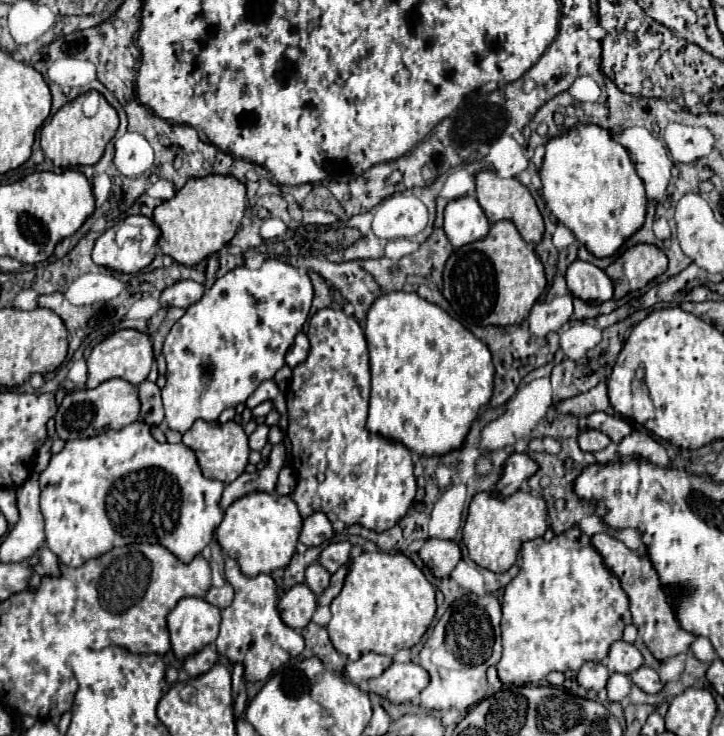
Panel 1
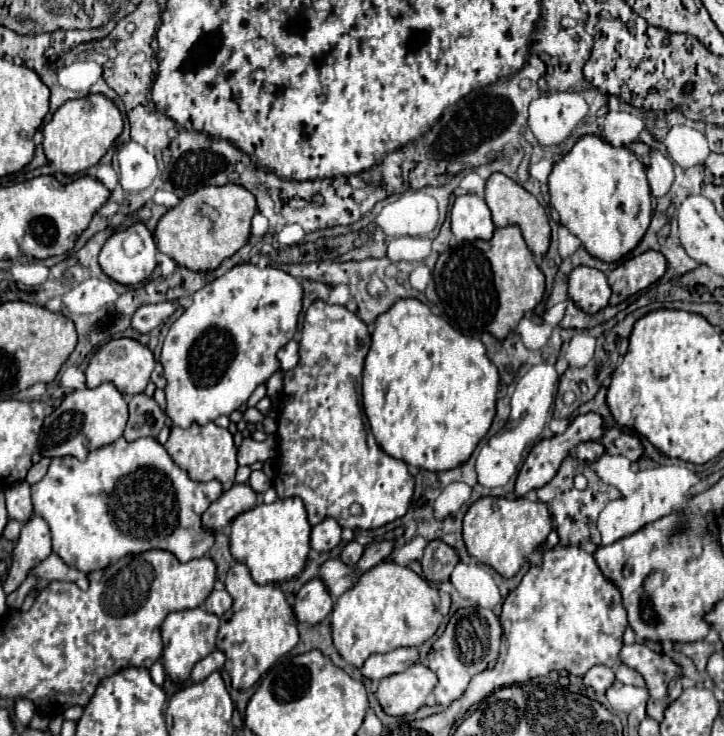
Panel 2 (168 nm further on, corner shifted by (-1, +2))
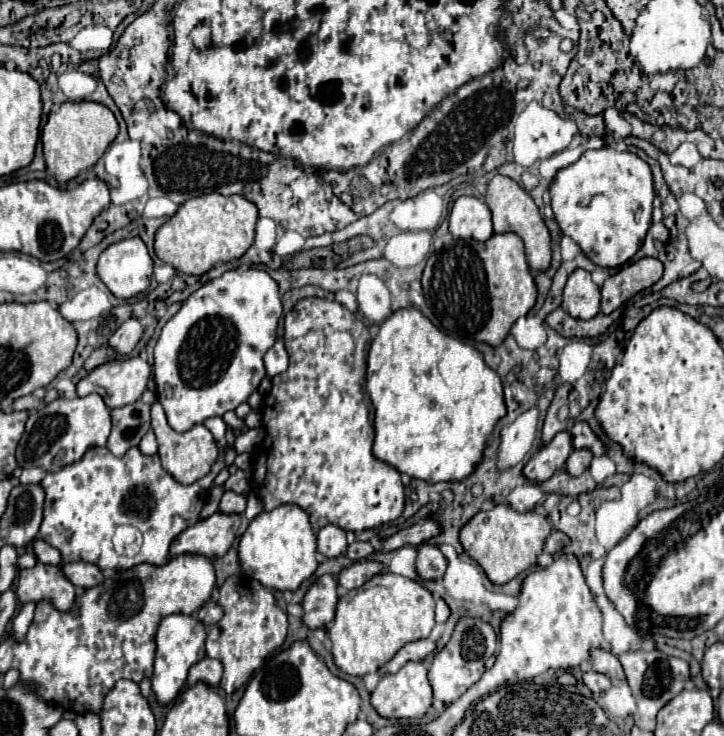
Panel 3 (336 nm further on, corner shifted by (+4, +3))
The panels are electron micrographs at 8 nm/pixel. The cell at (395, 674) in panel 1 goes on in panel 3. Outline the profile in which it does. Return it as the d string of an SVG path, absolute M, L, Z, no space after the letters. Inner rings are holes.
M407 662L397 674L387 674L371 692L373 708L385 718L421 718L431 706L427 668Z

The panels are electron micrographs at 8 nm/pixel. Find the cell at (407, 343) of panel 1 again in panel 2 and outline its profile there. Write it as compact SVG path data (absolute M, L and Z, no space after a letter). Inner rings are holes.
M418 299L396 301L374 325L372 347L364 363L362 403L378 445L390 457L426 471L438 473L464 465L488 433L496 415L500 377L498 369L486 357L482 341L458 333Z

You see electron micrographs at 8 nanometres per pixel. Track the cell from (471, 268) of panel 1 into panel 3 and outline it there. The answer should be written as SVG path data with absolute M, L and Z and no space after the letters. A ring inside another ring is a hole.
M505 232L505 234L493 234L487 242L455 240L451 246L433 252L423 270L423 294L429 308L441 322L441 328L449 336L461 342L473 338L479 342L487 342L489 346L499 346L509 334L513 322L519 316L525 316L535 306L537 286L531 268L525 260L523 240L515 232Z

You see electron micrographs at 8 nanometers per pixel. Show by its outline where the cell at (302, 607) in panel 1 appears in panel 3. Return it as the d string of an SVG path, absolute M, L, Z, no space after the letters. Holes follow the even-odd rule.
M319 576L303 596L303 622L309 628L321 628L335 616L337 580L335 576Z

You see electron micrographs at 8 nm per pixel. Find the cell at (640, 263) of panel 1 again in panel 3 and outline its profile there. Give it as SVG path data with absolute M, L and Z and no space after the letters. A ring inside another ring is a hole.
M641 258L623 266L617 274L609 276L601 286L601 312L611 314L633 294L653 286L663 274L663 264L657 258Z

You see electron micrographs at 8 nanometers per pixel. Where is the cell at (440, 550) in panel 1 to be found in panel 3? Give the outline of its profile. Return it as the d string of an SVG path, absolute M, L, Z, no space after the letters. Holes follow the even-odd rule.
M421 544L417 548L417 574L423 580L441 580L447 570L447 558L435 544Z

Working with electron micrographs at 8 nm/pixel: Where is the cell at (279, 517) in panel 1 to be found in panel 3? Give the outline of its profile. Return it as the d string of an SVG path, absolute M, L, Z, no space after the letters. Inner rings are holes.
M281 504L271 512L255 516L239 538L237 552L243 574L273 590L297 590L299 584L317 568L315 532L305 510L293 504Z

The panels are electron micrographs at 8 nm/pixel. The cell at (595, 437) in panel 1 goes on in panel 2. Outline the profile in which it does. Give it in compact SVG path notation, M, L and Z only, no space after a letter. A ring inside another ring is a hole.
M588 441L588 443L580 443L576 447L576 457L584 463L594 463L600 455L604 455L604 447L598 441Z

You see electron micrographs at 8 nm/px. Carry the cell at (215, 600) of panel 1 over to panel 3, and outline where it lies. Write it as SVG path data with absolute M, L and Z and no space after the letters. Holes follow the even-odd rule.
M209 600L209 602L207 602L207 604L197 612L197 616L199 616L199 620L201 620L203 624L211 626L211 624L219 622L219 618L223 616L223 610L221 610L221 606L219 606L217 602Z

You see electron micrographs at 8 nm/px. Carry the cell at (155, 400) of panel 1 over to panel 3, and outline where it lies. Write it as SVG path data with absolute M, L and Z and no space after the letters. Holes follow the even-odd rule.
M141 400L133 402L129 406L111 410L113 430L107 440L107 448L115 456L123 456L127 448L139 444L141 438L151 430L149 410L151 410L151 406Z

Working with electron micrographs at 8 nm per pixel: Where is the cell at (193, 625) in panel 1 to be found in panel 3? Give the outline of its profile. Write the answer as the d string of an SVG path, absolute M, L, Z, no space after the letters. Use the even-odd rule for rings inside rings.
M171 614L165 616L157 630L157 654L155 654L155 674L153 674L153 692L161 704L169 704L177 698L181 688L185 686L189 668L205 658L205 638L207 628L197 616Z

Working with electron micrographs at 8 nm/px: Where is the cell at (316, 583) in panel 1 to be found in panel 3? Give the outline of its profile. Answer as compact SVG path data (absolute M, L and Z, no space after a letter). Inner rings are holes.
M369 560L353 562L349 568L343 568L337 574L337 584L341 590L353 590L363 586L371 576L379 574L381 570L383 570L383 564L379 562L369 562Z

